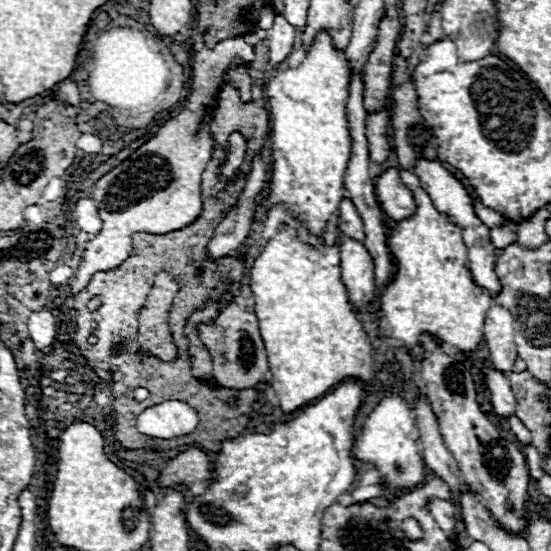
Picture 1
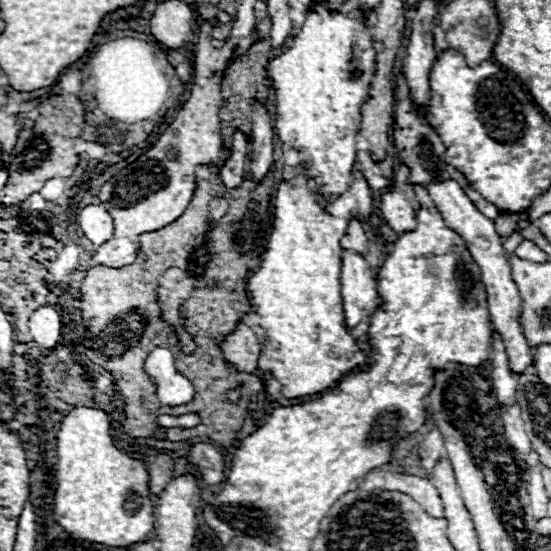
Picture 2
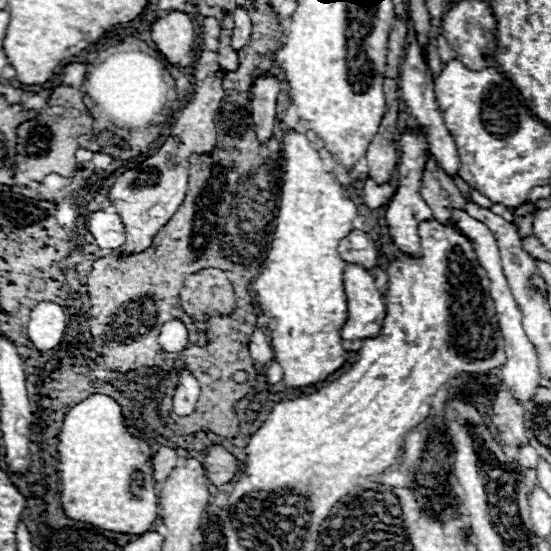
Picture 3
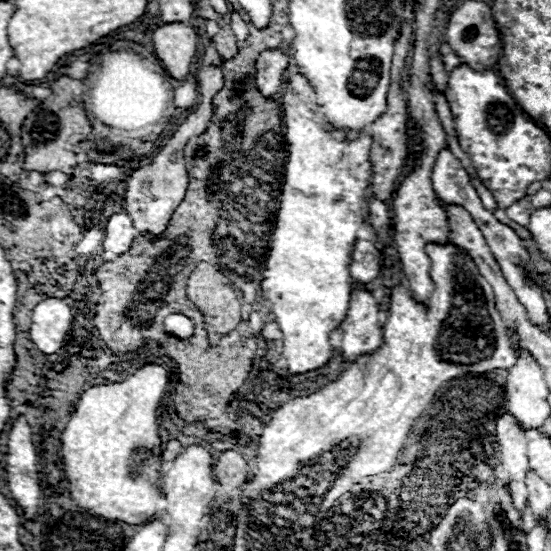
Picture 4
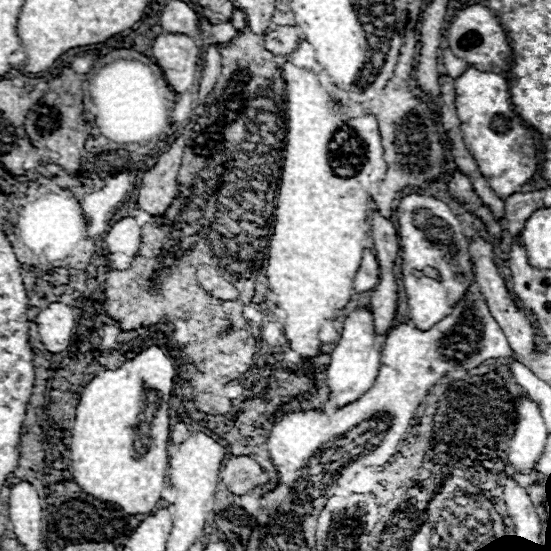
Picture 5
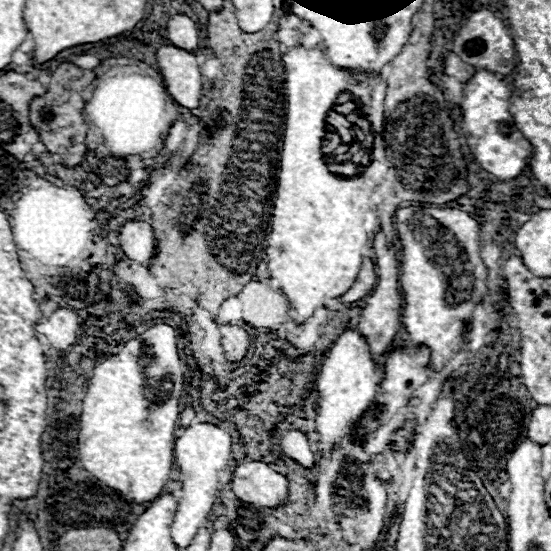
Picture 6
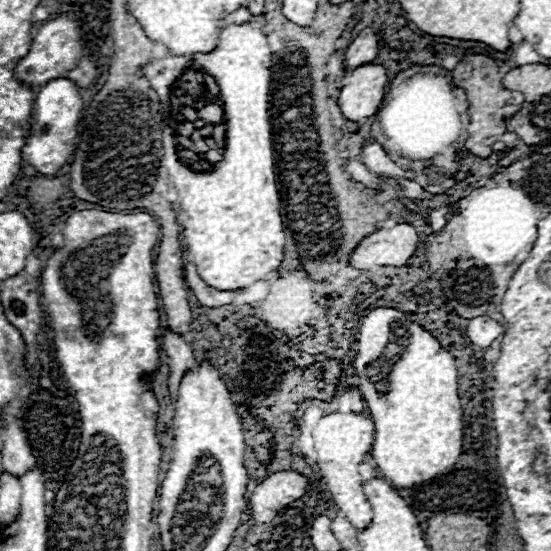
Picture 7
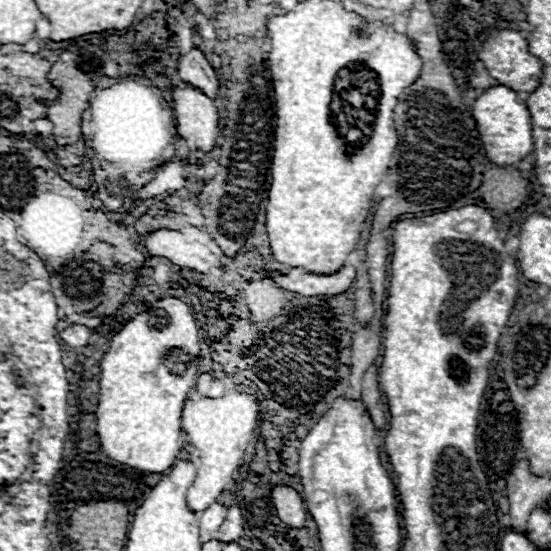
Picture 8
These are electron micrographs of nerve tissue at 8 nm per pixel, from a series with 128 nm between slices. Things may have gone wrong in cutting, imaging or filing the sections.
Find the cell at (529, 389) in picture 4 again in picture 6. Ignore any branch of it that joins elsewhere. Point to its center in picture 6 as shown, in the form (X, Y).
(530, 521)

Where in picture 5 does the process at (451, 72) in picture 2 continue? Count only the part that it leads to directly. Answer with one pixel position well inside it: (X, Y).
(506, 151)

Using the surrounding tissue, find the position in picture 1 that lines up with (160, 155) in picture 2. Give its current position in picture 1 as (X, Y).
(160, 155)

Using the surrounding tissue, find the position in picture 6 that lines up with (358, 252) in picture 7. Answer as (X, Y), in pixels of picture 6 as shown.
(192, 252)

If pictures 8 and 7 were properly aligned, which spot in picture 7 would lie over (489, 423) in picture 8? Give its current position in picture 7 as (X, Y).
(61, 423)

